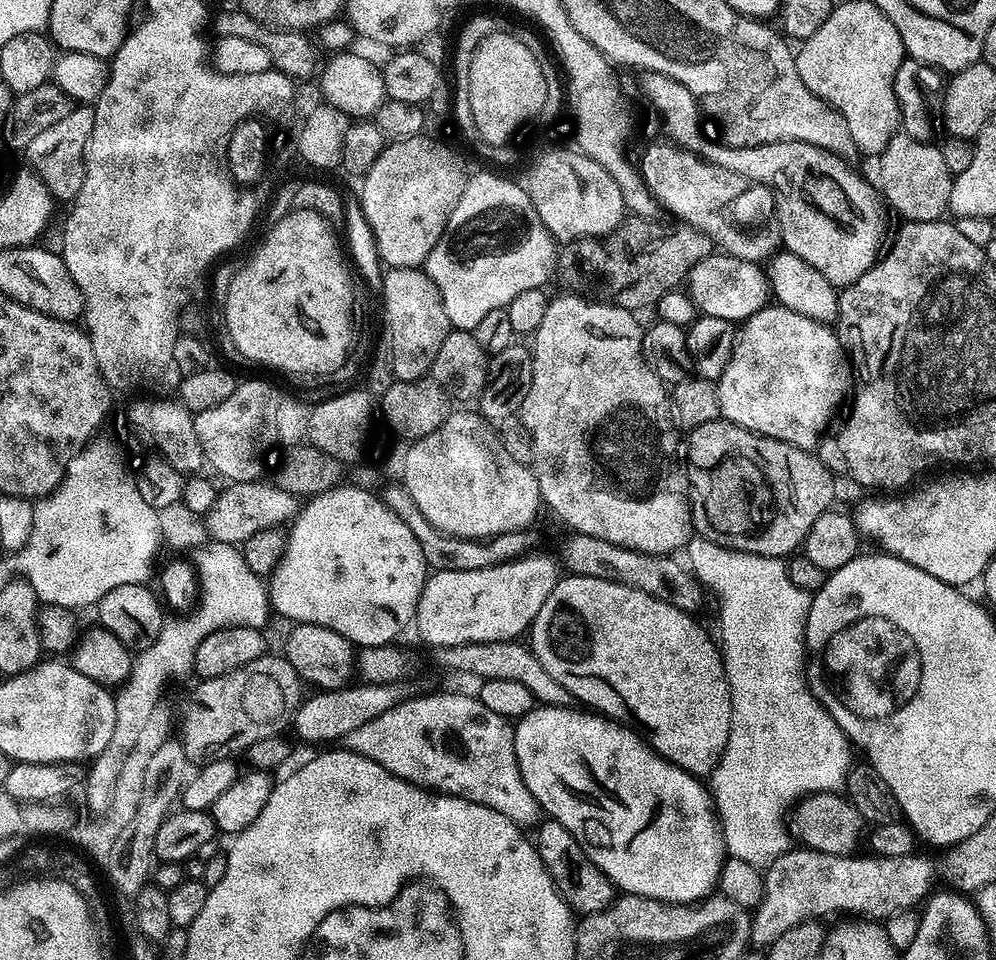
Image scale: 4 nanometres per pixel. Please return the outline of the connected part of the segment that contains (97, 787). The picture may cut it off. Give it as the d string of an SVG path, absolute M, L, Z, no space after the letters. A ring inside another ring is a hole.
M228 556L228 560L224 560L224 564L220 564L220 588L212 588L212 584L208 584L208 580L204 580L204 576L196 580L196 588L198 596L200 592L200 598L192 614L188 618L172 618L170 616L165 619L155 642L141 649L135 655L132 661L131 674L117 693L113 737L110 738L109 745L102 754L93 759L93 762L89 765L91 767L90 772L88 774L87 771L84 778L84 783L86 782L86 802L89 810L94 814L104 816L109 812L112 804L115 805L115 792L120 774L122 774L123 763L126 762L132 748L136 745L136 740L139 739L141 731L146 727L148 721L154 718L156 700L161 696L164 684L172 676L191 675L194 652L203 638L206 638L207 634L212 634L214 630L232 628L238 625L263 629L268 616L270 617L270 601L263 579L254 574L250 566L240 564L240 560L232 560L232 556Z

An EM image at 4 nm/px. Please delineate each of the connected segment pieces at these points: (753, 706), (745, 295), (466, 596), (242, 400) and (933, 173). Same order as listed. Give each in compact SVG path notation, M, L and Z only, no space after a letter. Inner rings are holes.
M693 535L686 545L688 552L687 567L692 576L701 585L712 587L714 595L720 599L720 636L718 635L718 647L724 658L724 669L728 679L728 689L730 690L730 702L732 703L732 717L730 718L730 734L724 747L724 752L720 756L720 761L716 764L716 769L712 771L710 777L710 791L712 803L716 806L716 815L720 821L720 833L724 836L724 846L728 856L742 858L742 862L750 862L750 866L761 870L768 867L774 858L786 854L790 847L790 828L786 823L786 817L790 809L797 802L816 792L836 792L845 787L850 763L848 764L848 748L850 741L838 726L838 722L828 712L827 707L818 697L812 693L812 688L808 685L808 680L804 677L804 656L806 657L806 645L804 642L804 631L808 621L808 611L812 605L812 596L806 590L798 590L794 582L790 582L787 563L779 556L759 556L749 552L739 552L733 548L727 548L725 544L716 544L713 540L707 540L705 536Z
M713 254L698 262L686 277L686 292L703 315L733 322L749 320L770 304L767 271L759 263L725 254Z
M527 554L508 563L496 564L490 568L478 570L442 570L433 571L420 595L416 607L414 628L420 631L425 645L452 647L468 643L490 643L499 640L515 641L532 627L538 610L542 610L542 602L550 598L558 579L557 563L548 556Z
M241 379L236 385L234 394L230 394L230 398L226 398L226 402L218 402L218 406L214 406L210 410L202 410L195 413L194 416L197 438L203 452L203 459L206 461L207 467L212 467L220 476L225 476L225 481L235 482L238 484L250 484L261 479L260 471L264 468L264 455L268 452L268 447L275 442L280 436L280 392L268 380L243 380Z
M897 134L892 137L886 150L880 153L878 163L880 163L878 191L891 211L893 208L898 215L904 216L900 218L905 221L930 222L941 219L948 212L948 199L954 176L946 170L946 161L935 143Z

